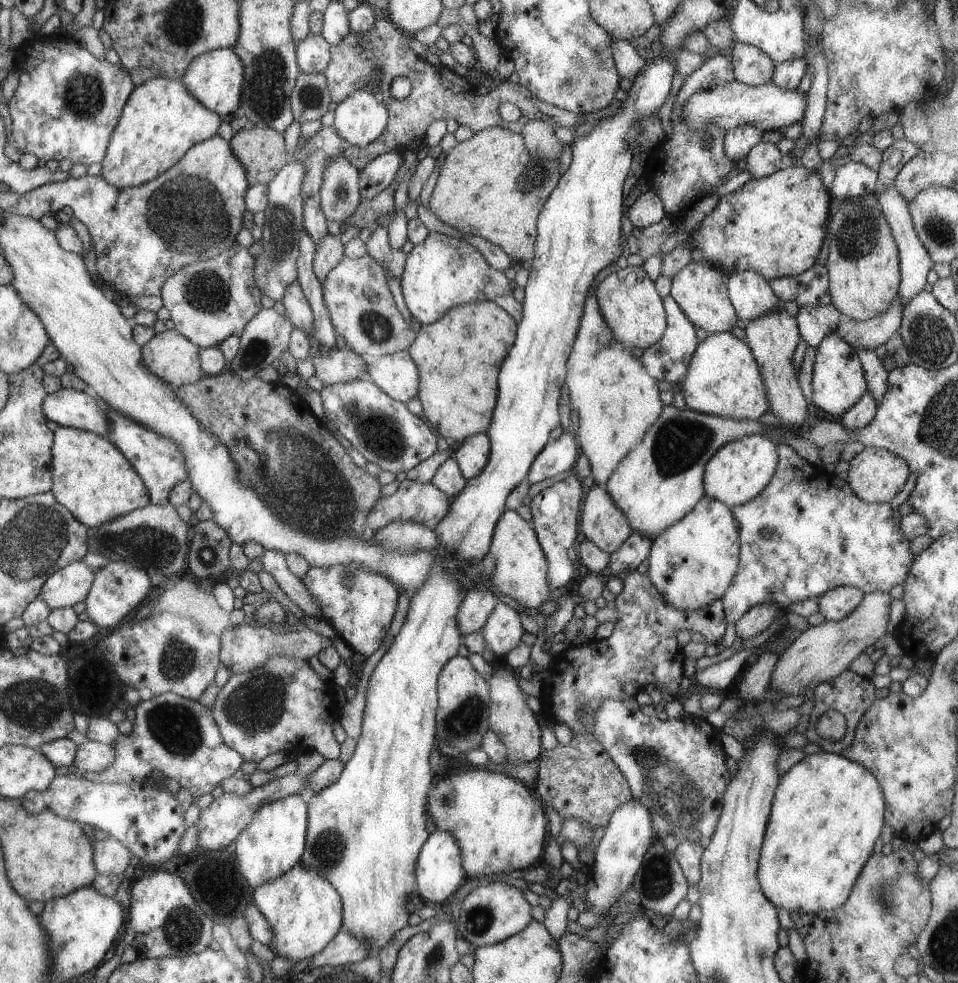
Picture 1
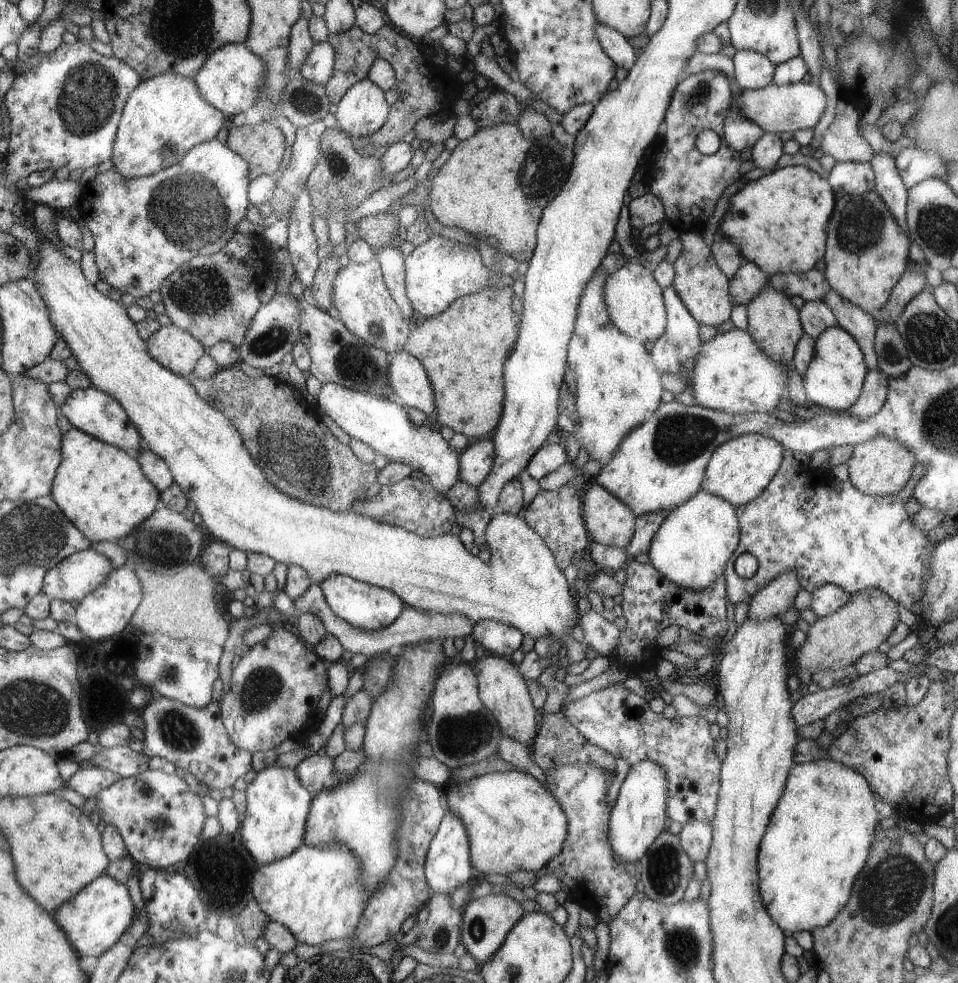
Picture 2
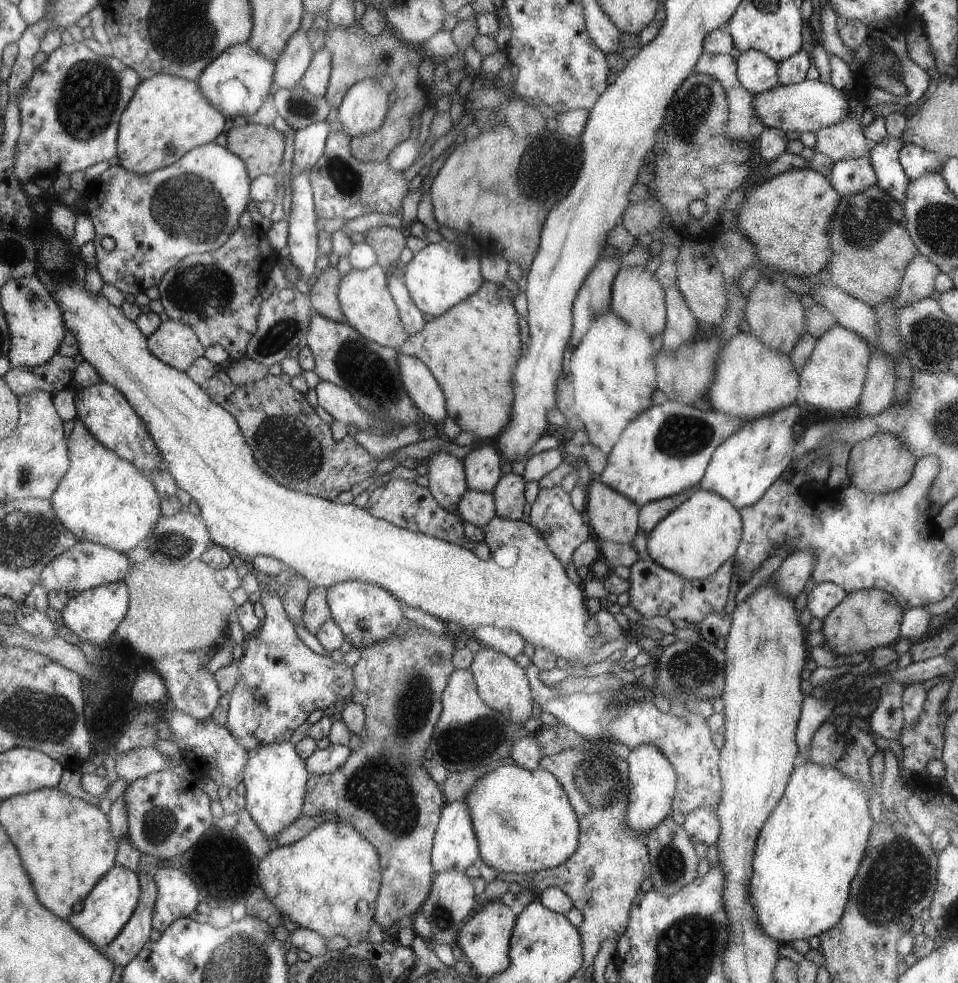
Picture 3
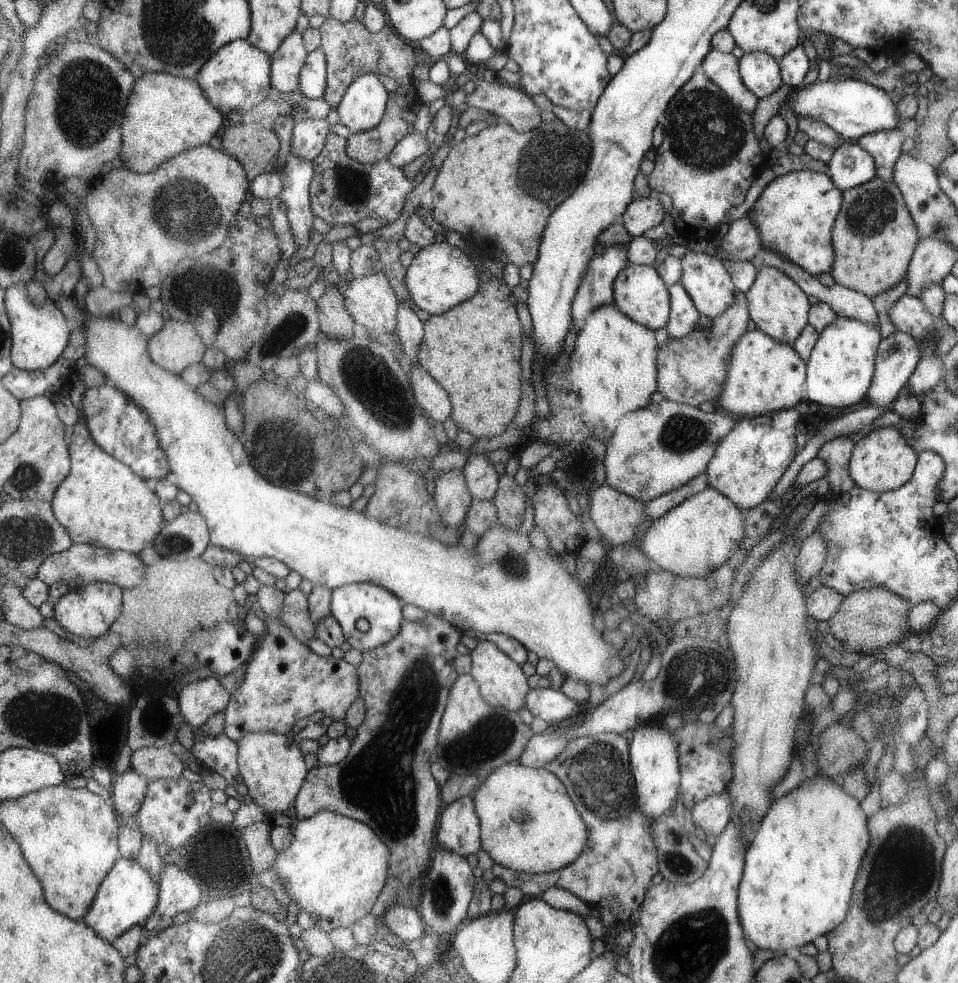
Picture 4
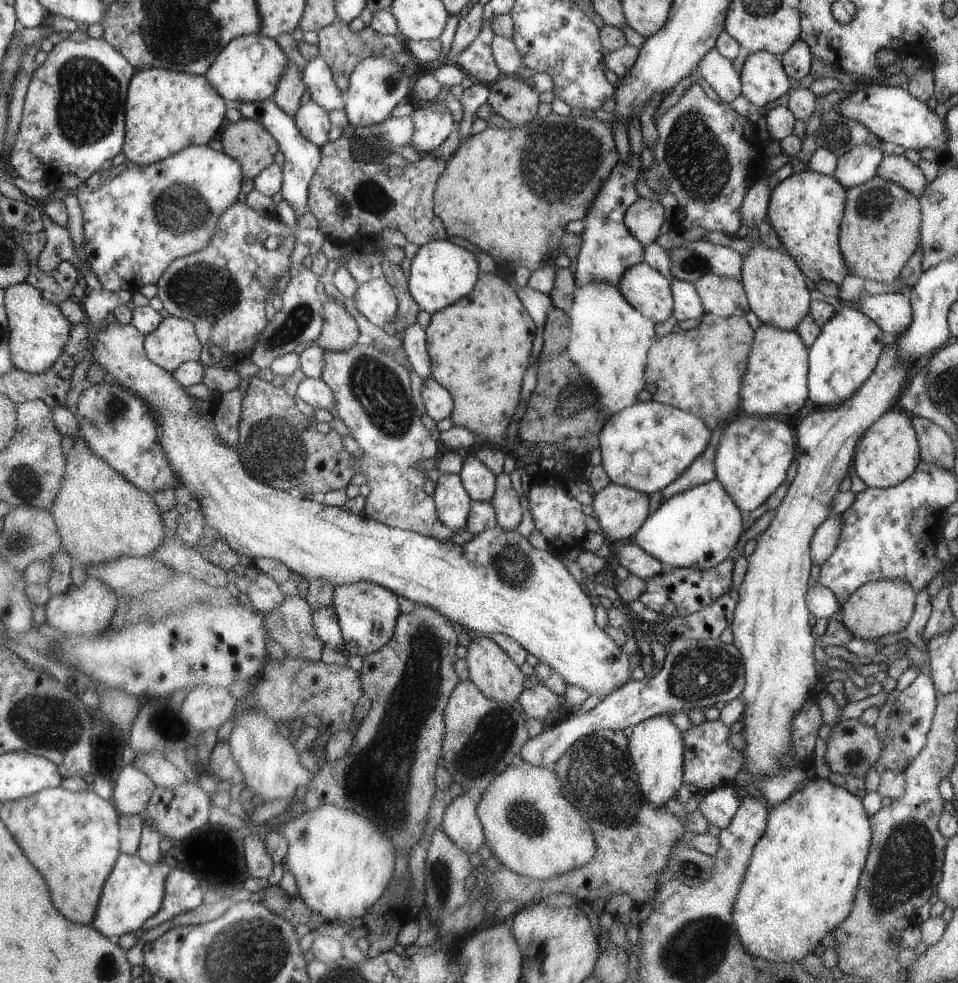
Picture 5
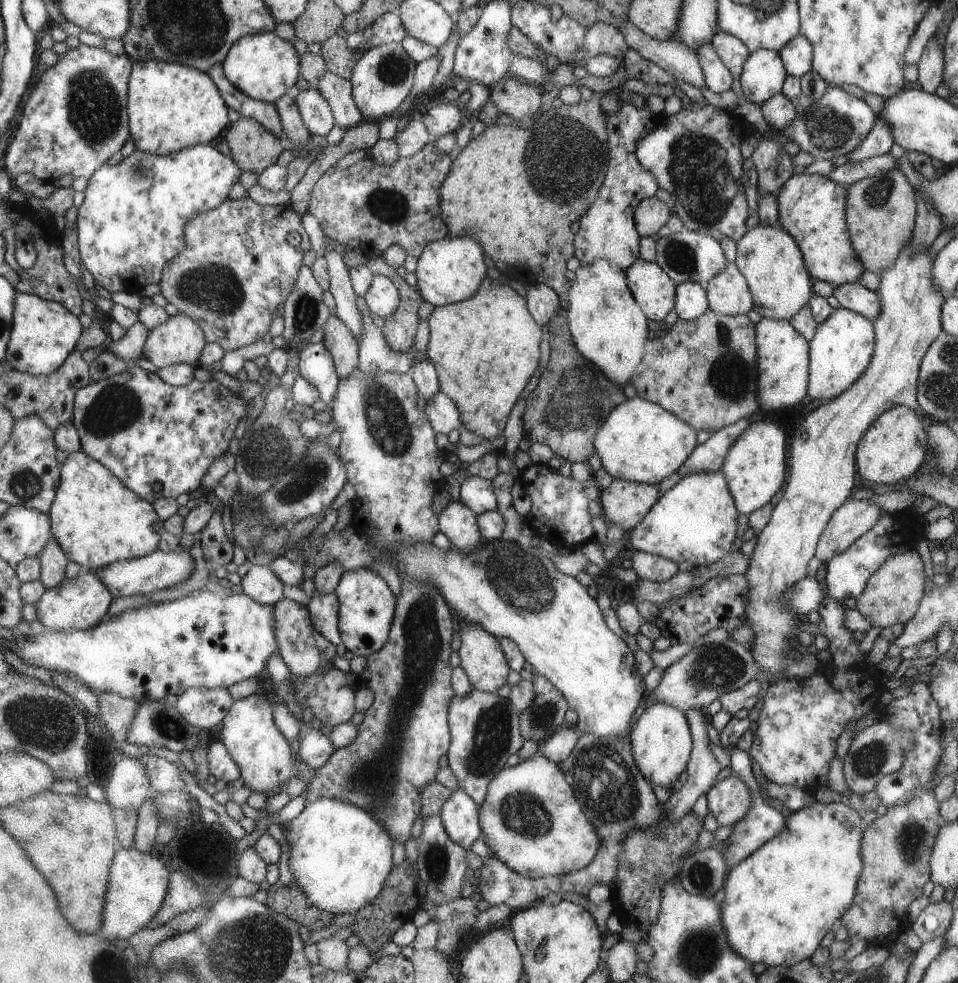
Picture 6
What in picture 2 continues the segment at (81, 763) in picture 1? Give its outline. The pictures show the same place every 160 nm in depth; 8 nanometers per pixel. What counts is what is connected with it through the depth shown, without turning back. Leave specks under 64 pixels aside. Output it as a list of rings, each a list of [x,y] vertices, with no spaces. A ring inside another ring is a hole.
[[[120,746],[102,748],[89,762],[95,767],[112,770],[122,778],[127,778],[147,771],[149,759],[143,752],[133,752],[131,748]]]

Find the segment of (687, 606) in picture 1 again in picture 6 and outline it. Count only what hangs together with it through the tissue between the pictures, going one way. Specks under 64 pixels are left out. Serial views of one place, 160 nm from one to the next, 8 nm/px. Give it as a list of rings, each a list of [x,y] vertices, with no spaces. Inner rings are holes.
[[[720,470],[695,471],[679,481],[650,508],[646,516],[628,534],[628,541],[637,551],[657,555],[674,562],[688,562],[707,566],[727,556],[735,540],[737,520],[734,497],[731,496],[726,477]]]

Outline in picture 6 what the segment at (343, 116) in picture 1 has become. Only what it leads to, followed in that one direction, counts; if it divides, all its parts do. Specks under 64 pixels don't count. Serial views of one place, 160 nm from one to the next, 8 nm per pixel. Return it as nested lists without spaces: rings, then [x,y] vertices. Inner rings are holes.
[[[381,43],[367,48],[363,46],[361,56],[353,65],[350,81],[353,85],[354,103],[361,120],[378,121],[381,116],[387,116],[391,110],[405,105],[405,100],[413,91],[414,60],[406,53],[401,43]]]

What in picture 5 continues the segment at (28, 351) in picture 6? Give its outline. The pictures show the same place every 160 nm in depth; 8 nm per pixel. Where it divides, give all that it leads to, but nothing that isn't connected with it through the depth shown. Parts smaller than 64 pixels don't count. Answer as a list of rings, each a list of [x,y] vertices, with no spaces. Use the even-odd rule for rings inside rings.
[[[27,282],[6,289],[6,307],[10,318],[10,347],[15,368],[33,374],[49,370],[65,352],[74,324],[57,304],[46,300],[38,288],[31,287]]]

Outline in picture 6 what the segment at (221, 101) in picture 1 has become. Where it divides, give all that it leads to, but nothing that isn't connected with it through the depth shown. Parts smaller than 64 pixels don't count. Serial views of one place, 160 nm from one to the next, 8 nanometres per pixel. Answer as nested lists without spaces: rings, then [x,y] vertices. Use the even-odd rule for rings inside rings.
[[[258,32],[242,36],[233,43],[221,62],[221,68],[225,78],[237,90],[255,100],[273,103],[285,91],[293,89],[301,75],[301,56],[292,42],[275,36],[273,32]]]

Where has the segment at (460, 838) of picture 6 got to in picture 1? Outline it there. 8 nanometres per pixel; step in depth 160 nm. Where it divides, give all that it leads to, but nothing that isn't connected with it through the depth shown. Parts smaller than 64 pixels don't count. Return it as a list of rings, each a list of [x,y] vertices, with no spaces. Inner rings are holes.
[[[433,831],[418,852],[414,875],[417,880],[417,893],[426,904],[441,909],[441,902],[449,898],[463,880],[461,849],[456,840],[445,831]]]

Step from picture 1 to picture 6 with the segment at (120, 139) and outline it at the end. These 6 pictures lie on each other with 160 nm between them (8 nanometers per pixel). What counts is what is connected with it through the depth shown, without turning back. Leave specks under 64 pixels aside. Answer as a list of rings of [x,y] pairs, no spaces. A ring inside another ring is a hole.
[[[158,60],[133,63],[128,109],[135,150],[169,155],[193,145],[207,144],[219,136],[227,124],[226,103],[205,71]]]

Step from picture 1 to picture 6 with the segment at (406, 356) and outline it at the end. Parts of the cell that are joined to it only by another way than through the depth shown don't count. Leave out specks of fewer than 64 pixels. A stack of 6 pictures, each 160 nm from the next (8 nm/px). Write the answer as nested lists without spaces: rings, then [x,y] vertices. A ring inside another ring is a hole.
[[[437,391],[426,400],[424,411],[435,434],[446,434],[451,430],[461,430],[460,416],[454,401]]]

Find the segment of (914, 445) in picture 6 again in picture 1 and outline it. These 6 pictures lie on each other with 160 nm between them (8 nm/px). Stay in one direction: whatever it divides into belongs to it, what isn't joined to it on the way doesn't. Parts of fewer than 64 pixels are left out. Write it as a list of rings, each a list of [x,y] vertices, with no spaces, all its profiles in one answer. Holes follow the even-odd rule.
[[[863,447],[848,462],[846,476],[847,484],[854,491],[855,496],[868,503],[889,503],[906,484],[910,472],[907,472],[906,460],[895,456],[892,452],[877,447]]]

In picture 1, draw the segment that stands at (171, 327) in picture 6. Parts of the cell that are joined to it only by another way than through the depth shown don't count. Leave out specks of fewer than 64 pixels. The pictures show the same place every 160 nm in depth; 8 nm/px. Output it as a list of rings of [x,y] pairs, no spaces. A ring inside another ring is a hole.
[[[174,329],[157,333],[142,349],[150,371],[171,387],[178,389],[201,379],[199,348]]]

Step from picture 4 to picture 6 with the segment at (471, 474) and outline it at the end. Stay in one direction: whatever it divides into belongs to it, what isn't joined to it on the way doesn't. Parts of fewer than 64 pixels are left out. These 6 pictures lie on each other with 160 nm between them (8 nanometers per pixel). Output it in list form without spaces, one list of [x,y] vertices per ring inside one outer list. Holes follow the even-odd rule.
[[[466,475],[460,482],[460,499],[475,516],[495,509],[497,501],[492,482],[480,476]]]

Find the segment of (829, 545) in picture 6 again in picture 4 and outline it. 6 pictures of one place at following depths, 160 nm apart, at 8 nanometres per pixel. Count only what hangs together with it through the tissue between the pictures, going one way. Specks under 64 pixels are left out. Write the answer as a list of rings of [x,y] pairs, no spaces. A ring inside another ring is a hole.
[[[819,530],[802,539],[798,554],[794,556],[794,571],[799,584],[817,576],[825,562],[825,542],[821,539]]]

